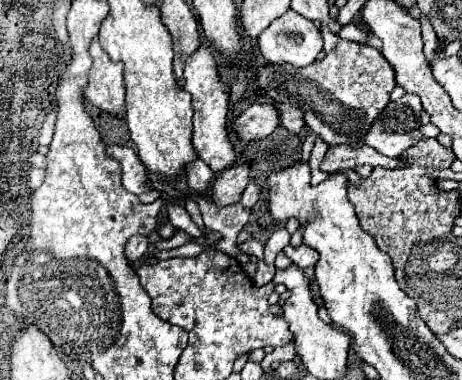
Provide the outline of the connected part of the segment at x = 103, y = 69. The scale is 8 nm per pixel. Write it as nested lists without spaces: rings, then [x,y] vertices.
[[[98,39],[90,45],[90,55],[94,65],[88,75],[88,87],[84,89],[86,101],[100,109],[102,113],[124,117],[126,105],[126,85],[124,85],[124,65],[110,61],[106,51],[100,47]]]

